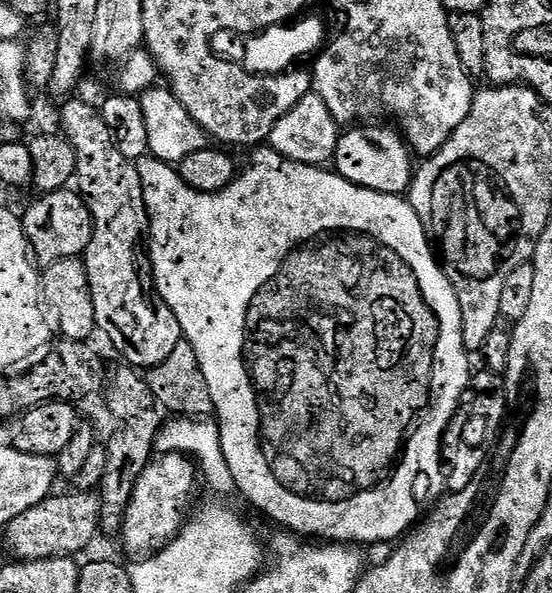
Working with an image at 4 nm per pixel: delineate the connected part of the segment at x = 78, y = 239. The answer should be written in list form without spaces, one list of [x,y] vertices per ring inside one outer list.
[[[75,189],[48,191],[40,194],[38,198],[39,200],[21,215],[23,232],[27,234],[27,242],[34,258],[43,265],[62,259],[80,258],[91,244],[91,211],[87,208],[86,199]]]

